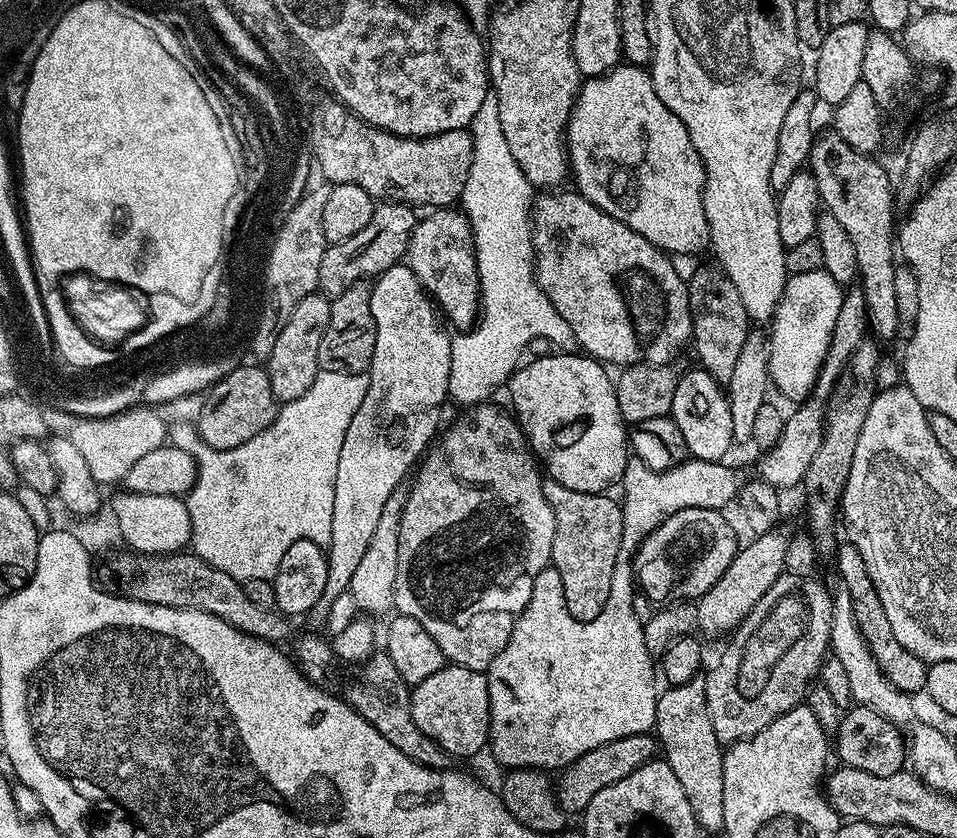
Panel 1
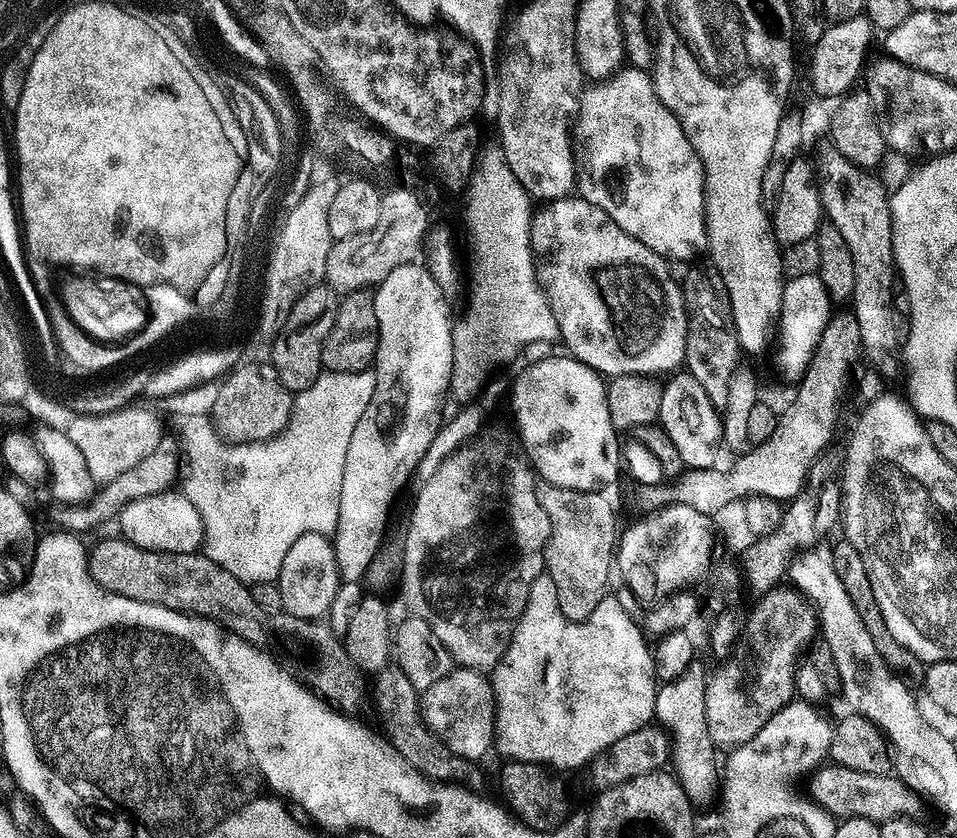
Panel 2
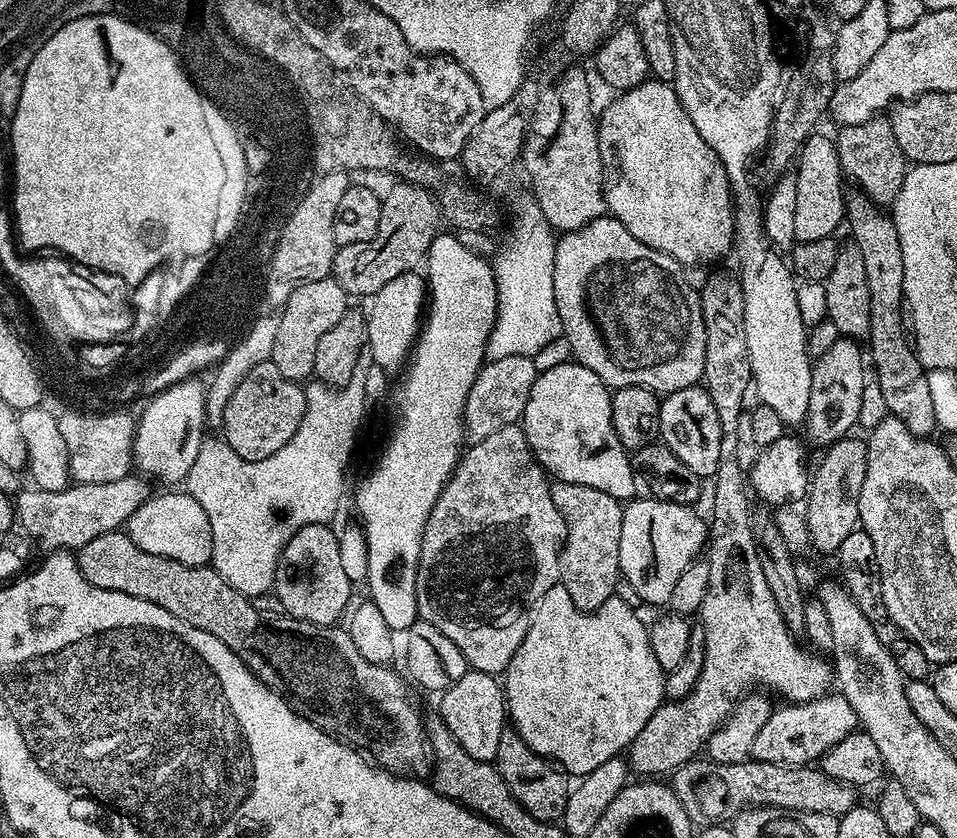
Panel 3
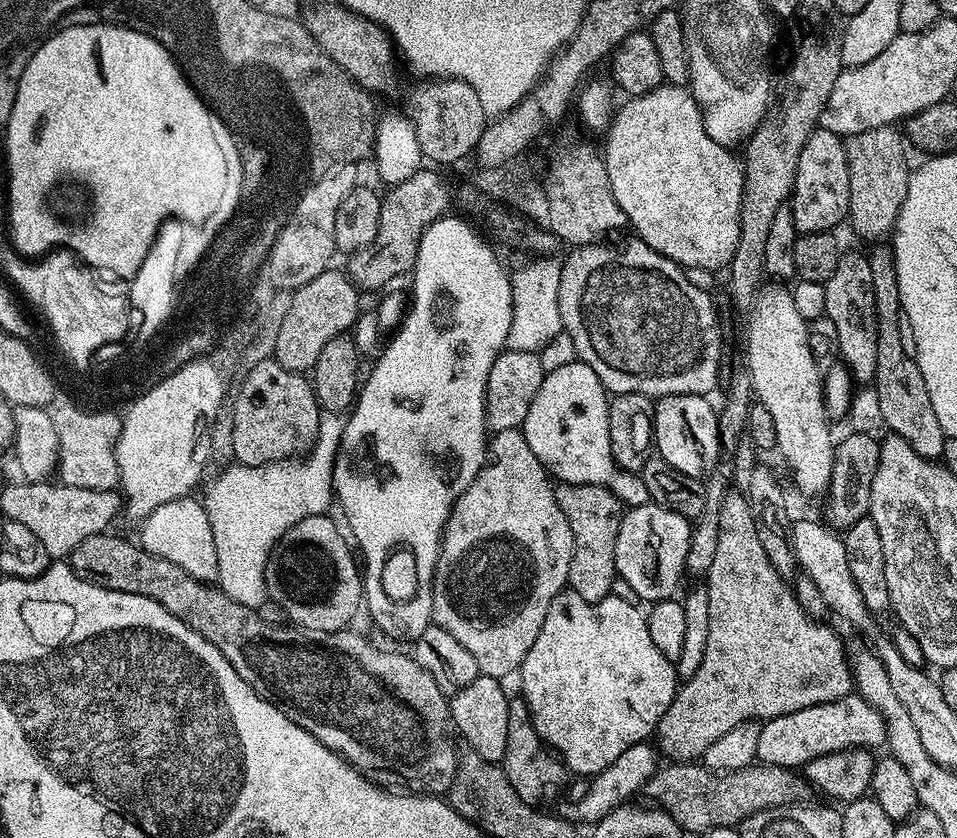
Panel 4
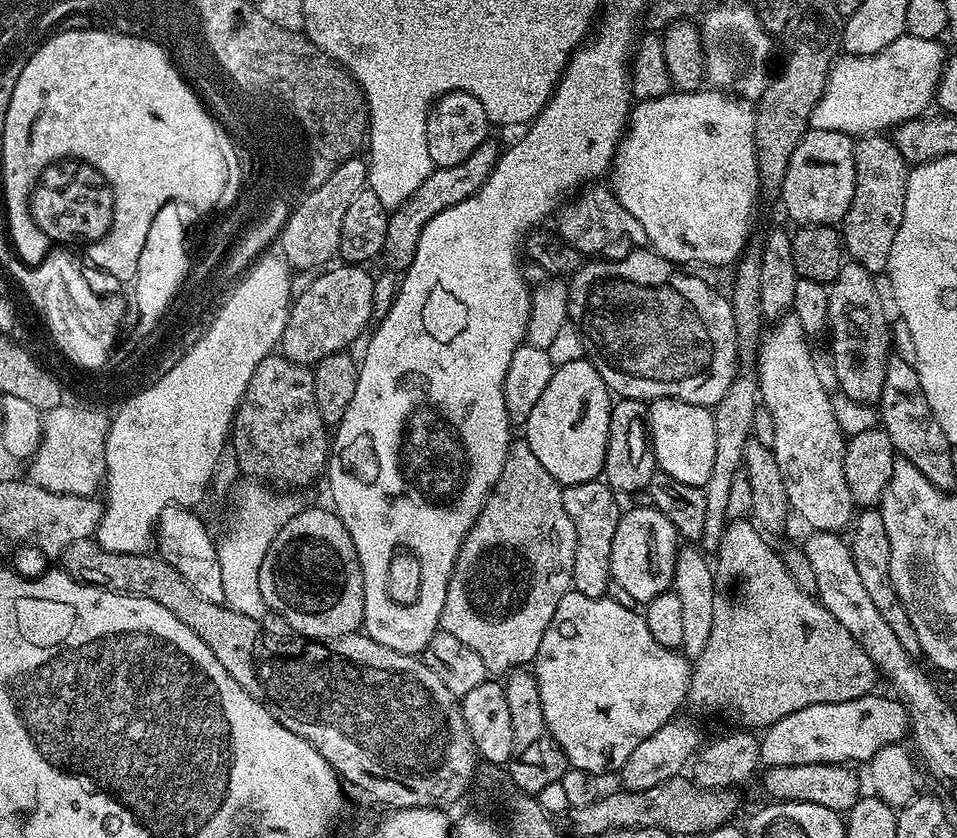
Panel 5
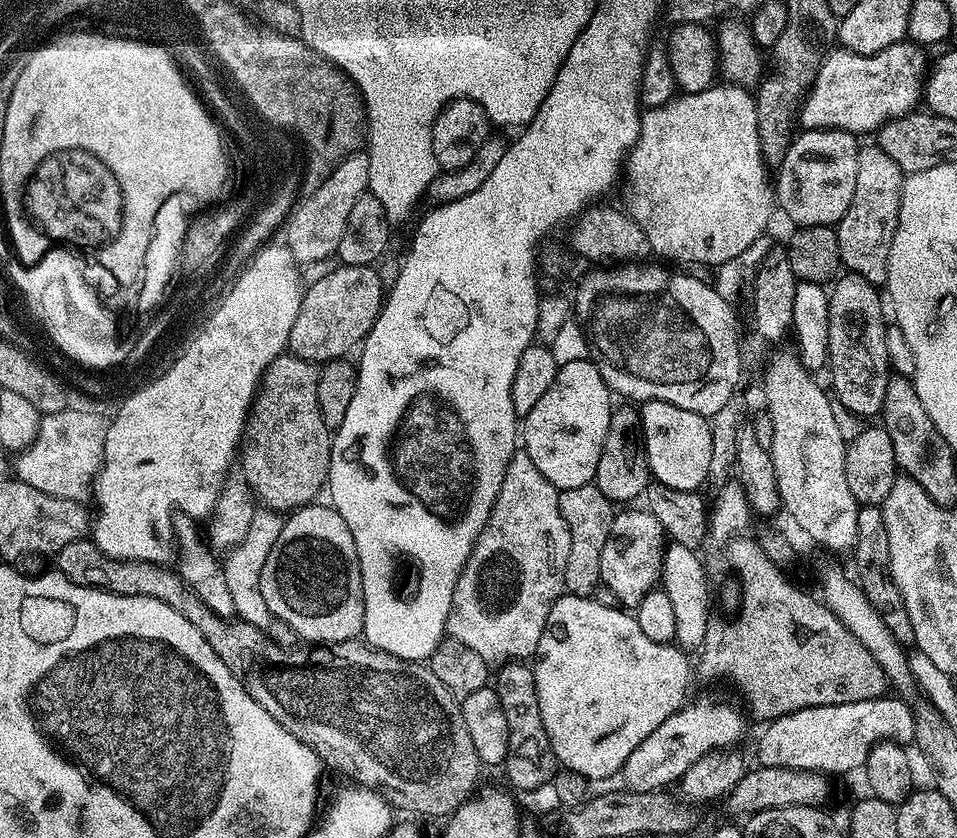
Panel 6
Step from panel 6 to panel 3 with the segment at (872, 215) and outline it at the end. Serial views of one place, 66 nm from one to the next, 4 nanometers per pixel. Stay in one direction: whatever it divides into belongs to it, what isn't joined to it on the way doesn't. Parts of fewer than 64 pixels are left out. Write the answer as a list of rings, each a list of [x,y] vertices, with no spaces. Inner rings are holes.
[[[873,118],[852,126],[843,126],[839,131],[840,133],[835,133],[834,139],[840,159],[840,171],[851,183],[853,180],[855,187],[872,203],[890,206],[896,200],[898,190],[902,190],[906,171],[906,159],[894,138],[890,120]]]

